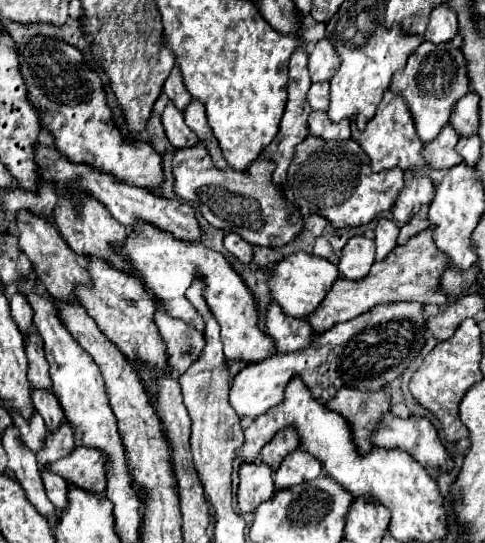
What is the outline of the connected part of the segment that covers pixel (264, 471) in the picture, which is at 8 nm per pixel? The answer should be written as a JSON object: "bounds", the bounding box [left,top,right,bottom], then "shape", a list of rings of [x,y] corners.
{"bounds":[237,464,275,514],"shape":[[[241,464],[239,466],[239,488],[237,504],[241,514],[253,512],[261,502],[275,494],[273,472],[265,464]]]}

